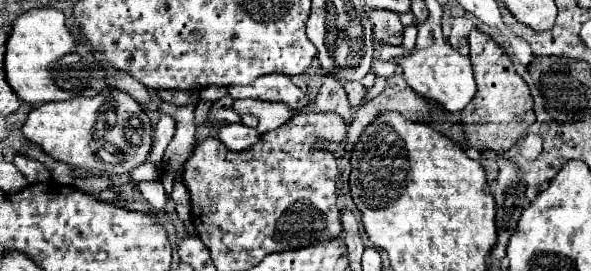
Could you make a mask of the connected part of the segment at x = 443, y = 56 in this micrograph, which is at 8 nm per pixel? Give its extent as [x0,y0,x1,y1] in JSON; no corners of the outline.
[375,17,475,113]

